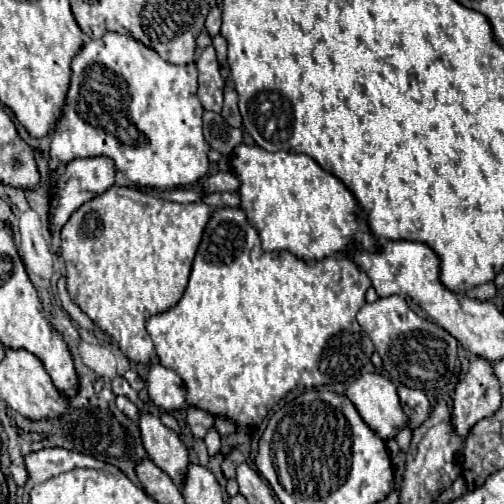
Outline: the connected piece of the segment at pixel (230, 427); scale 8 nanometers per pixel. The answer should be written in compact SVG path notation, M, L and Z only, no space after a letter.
M218 416L214 426L216 426L216 430L218 430L218 434L220 434L222 438L228 438L228 436L236 434L236 424L234 424L232 420L228 420L228 418L222 418L222 416Z

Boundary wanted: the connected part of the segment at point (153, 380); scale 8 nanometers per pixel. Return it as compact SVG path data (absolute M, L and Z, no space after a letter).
M156 364L150 368L146 388L150 392L152 402L166 412L188 408L186 388L182 384L182 378L176 372L164 368L162 364Z

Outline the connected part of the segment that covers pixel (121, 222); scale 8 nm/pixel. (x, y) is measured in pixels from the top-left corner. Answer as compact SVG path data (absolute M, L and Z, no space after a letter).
M112 186L82 204L64 224L60 252L66 260L66 290L72 302L118 342L130 362L146 364L150 360L154 344L146 332L146 320L176 306L182 298L208 216L208 204L176 204L132 188Z

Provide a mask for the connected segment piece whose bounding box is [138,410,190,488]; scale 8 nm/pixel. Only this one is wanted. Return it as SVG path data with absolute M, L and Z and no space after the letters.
M140 410L138 428L140 428L142 446L148 452L148 458L182 488L184 472L190 464L190 458L188 458L186 446L180 442L176 432L160 424L160 420L146 410Z

